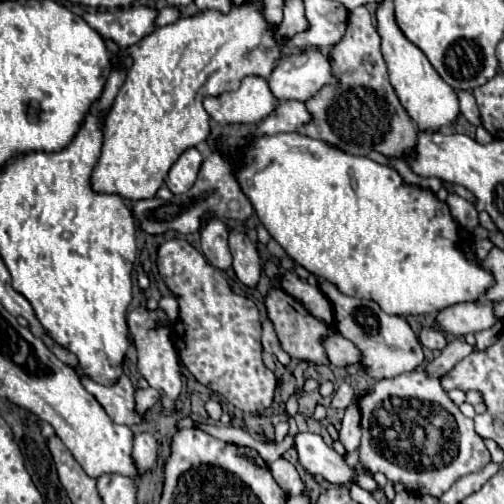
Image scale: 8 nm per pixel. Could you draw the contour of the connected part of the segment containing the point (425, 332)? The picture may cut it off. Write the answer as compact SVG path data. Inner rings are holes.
M423 328L419 334L419 342L429 350L443 350L447 344L447 338L443 336L443 332L435 328Z

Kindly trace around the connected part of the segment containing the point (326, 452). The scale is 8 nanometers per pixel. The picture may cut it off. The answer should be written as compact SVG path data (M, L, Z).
M297 432L295 434L295 450L297 450L297 458L299 464L311 472L313 476L323 476L327 482L331 484L345 484L345 482L355 482L357 486L375 492L377 484L373 480L371 474L367 472L359 472L355 474L343 460L343 456L339 456L331 446L327 446L323 442L323 438L319 434L313 432Z

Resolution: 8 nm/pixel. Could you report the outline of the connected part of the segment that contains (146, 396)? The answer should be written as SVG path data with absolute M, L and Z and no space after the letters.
M145 388L145 390L135 392L135 412L139 414L155 406L157 402L159 402L159 392L155 392L155 388Z

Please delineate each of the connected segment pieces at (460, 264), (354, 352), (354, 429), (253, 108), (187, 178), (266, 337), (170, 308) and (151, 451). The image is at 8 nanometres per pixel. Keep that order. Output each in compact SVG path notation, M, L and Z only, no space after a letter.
M303 134L257 138L245 156L241 156L241 162L239 184L267 232L297 264L335 284L347 296L373 300L387 314L417 316L439 312L461 302L479 302L487 288L495 284L493 274L477 258L467 258L457 248L457 222L447 202L439 200L427 188L405 184L391 166L347 154Z
M335 332L333 336L325 340L325 350L327 350L331 364L337 368L345 368L345 366L361 362L361 352L355 348L353 342L339 336L339 332Z
M351 406L345 410L339 430L339 442L345 446L345 454L351 454L359 448L359 412L355 412L355 408Z
M247 76L237 90L207 98L203 106L219 124L257 124L275 110L277 98L265 78Z
M189 148L185 150L179 160L171 166L169 170L169 176L165 180L165 184L173 194L183 194L187 192L195 180L197 180L197 174L199 174L199 168L201 168L201 162L203 162L203 156L199 154L197 148Z
M269 319L262 323L261 342L263 350L272 353L282 365L286 366L291 362L290 356L281 348L273 324Z
M163 296L159 300L159 310L163 310L163 314L169 322L177 320L177 300L173 296Z
M143 432L133 438L133 462L137 466L139 476L149 472L157 462L157 442L151 434Z

